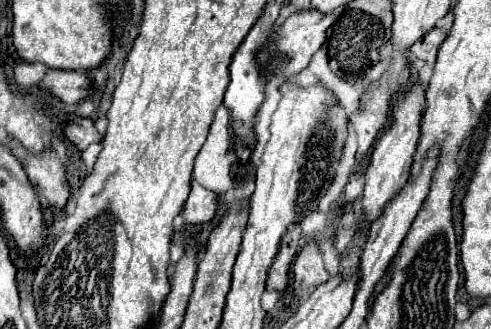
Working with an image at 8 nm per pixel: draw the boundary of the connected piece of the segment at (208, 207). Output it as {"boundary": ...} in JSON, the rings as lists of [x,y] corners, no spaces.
{"boundary":[[[190,182],[192,190],[188,200],[184,202],[184,208],[180,212],[180,216],[188,222],[188,224],[202,224],[202,222],[210,222],[214,212],[216,212],[216,194],[212,190],[206,190],[204,186],[200,186],[198,182]]]}

